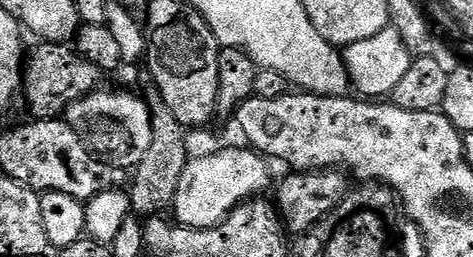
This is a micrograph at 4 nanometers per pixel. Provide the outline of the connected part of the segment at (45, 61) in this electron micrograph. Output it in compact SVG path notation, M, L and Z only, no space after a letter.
M47 42L37 43L37 48L27 53L26 56L26 77L28 81L23 81L22 96L28 99L28 112L32 120L55 120L63 117L67 113L68 108L79 100L81 96L88 96L92 92L97 91L96 84L102 79L102 73L98 66L94 66L94 62L90 62L85 56L80 55L75 47L63 44L49 44Z

